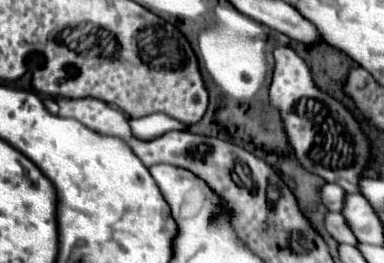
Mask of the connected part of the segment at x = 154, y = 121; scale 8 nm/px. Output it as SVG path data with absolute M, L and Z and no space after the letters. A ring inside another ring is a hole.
M163 113L129 119L129 127L131 127L131 133L141 141L151 141L155 137L161 137L161 135L173 131L173 129L187 129L185 123L179 123L177 119L171 119L169 115L163 115Z

